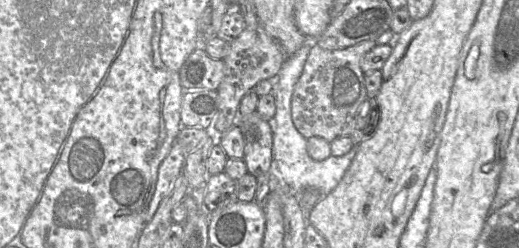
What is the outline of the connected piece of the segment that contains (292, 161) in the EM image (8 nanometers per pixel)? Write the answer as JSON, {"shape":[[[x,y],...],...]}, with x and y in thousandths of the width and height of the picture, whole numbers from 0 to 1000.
{"shape":[[[592,165],[565,222],[553,230],[539,286],[530,310],[526,379],[530,399],[530,464],[524,476],[524,714],[541,738],[555,770],[576,786],[588,770],[609,770],[615,786],[628,790],[638,778],[659,726],[688,609],[684,585],[661,629],[636,625],[620,649],[601,641],[592,609],[592,556],[566,508],[561,460],[561,399],[568,339],[584,286],[588,250],[601,190],[601,169]]]}

